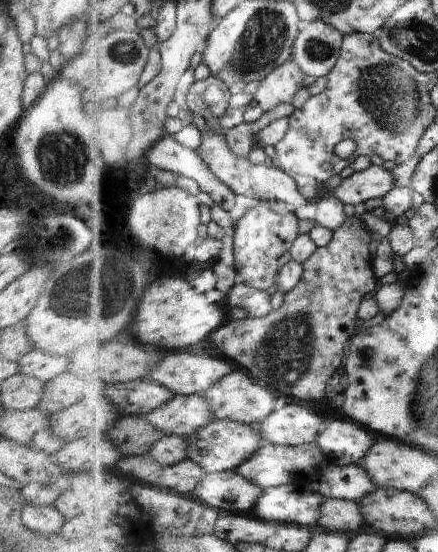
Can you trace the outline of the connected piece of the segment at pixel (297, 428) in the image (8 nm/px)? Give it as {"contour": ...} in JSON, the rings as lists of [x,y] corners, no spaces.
{"contour":[[[281,403],[259,427],[269,444],[304,446],[313,444],[321,435],[321,417],[295,403]]]}

